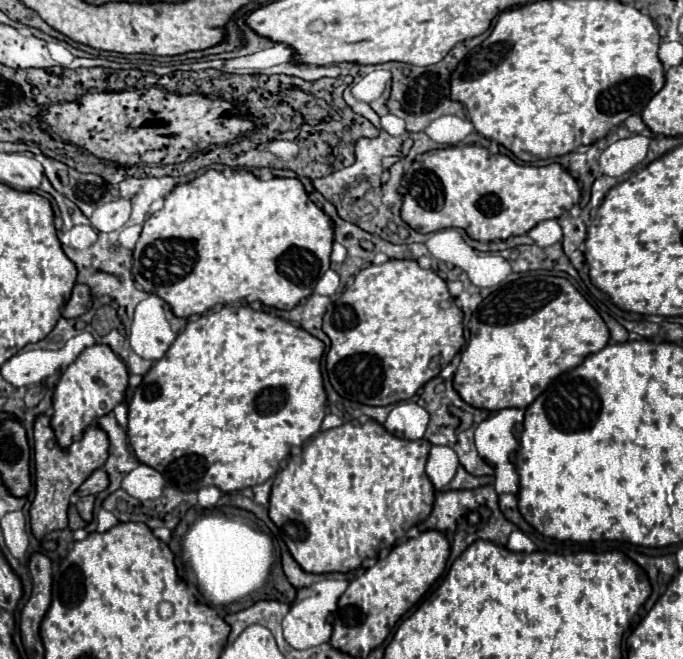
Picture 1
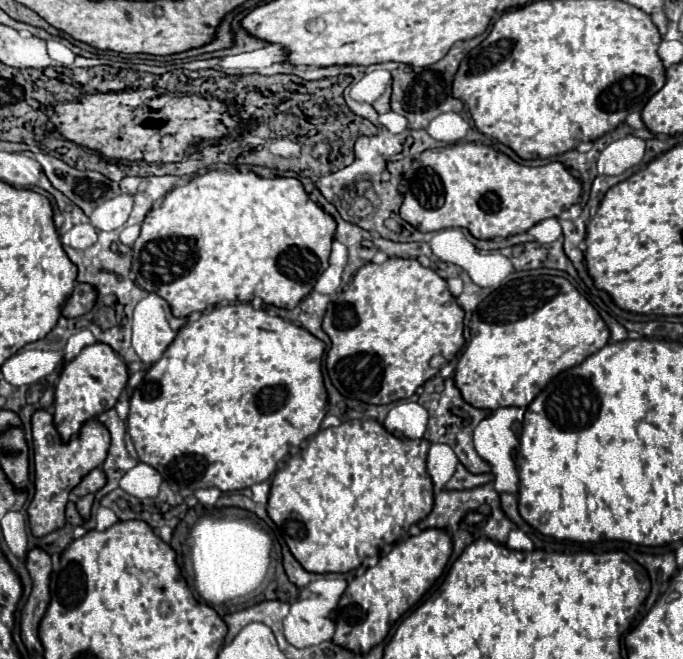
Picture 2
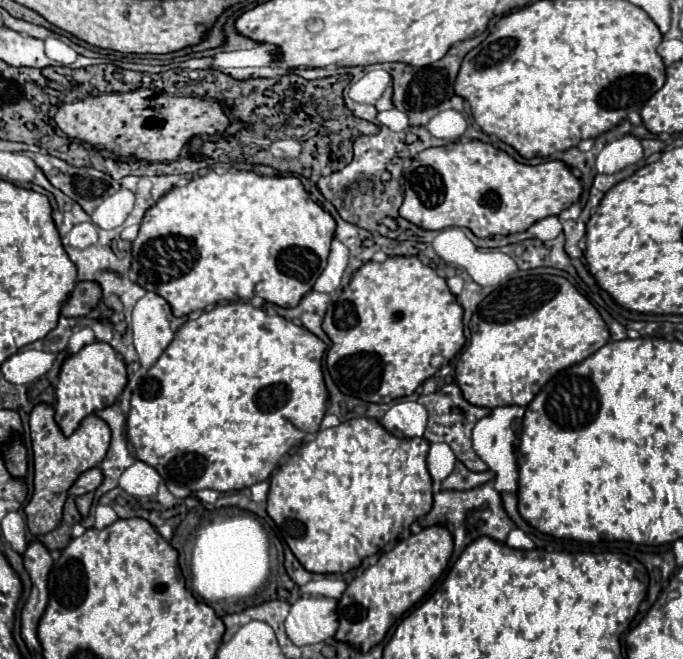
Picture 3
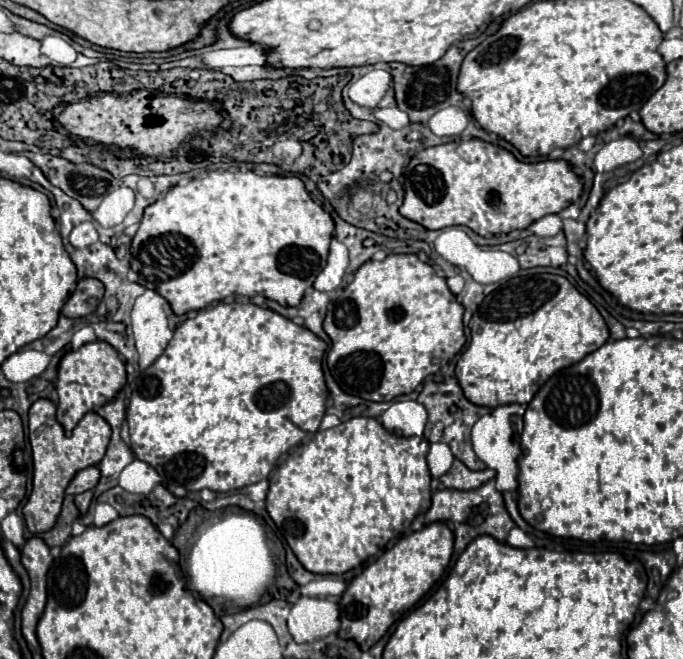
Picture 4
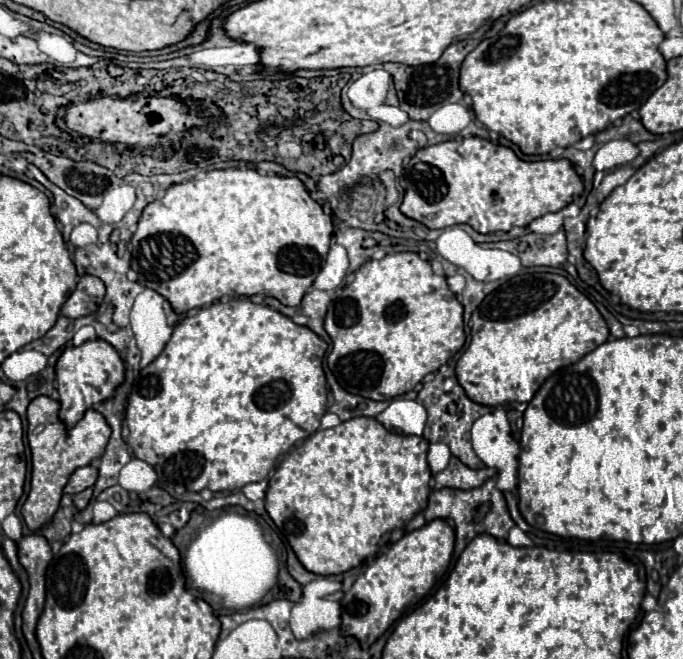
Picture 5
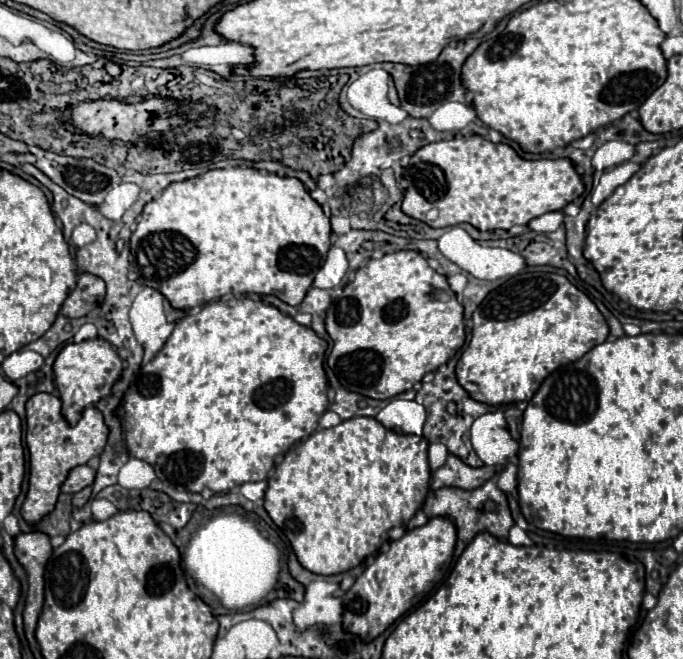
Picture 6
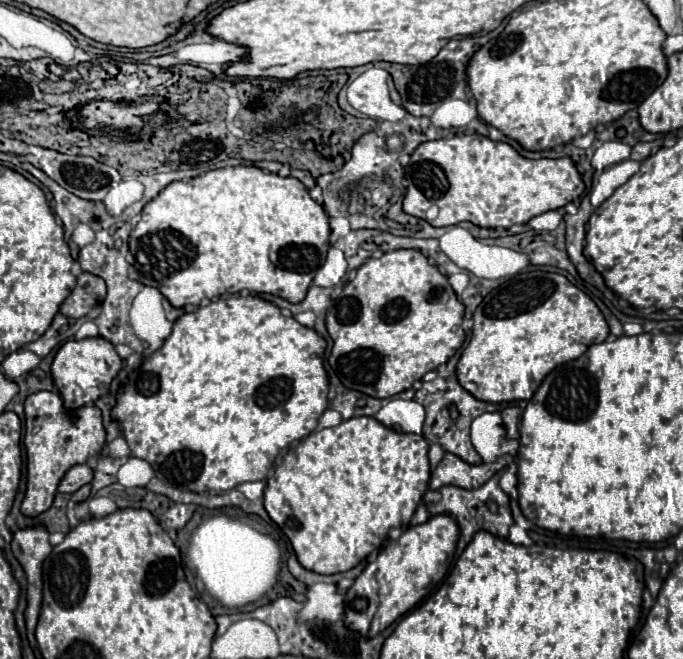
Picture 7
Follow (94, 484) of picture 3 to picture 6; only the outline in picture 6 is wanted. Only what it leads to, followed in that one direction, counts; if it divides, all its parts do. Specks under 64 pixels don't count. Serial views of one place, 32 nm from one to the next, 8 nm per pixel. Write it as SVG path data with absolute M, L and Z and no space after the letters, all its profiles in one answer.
M76 466L76 468L68 474L68 480L62 484L62 492L66 492L66 494L76 494L76 492L80 492L82 488L90 486L94 478L96 478L96 470L94 470L92 466Z

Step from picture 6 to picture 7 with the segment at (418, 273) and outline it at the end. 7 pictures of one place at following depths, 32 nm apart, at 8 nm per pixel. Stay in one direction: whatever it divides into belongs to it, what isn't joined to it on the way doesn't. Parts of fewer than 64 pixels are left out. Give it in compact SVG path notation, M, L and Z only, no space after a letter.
M394 250L382 258L370 258L358 268L356 278L348 282L338 300L326 314L326 328L334 340L328 364L346 388L372 398L392 398L418 382L426 372L448 362L464 344L464 306L458 302L448 278L430 266L420 250Z

